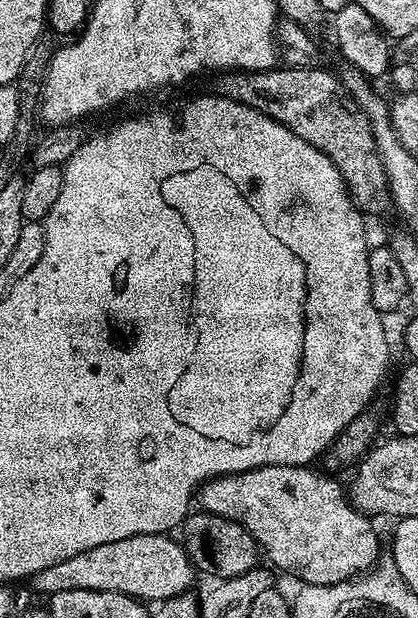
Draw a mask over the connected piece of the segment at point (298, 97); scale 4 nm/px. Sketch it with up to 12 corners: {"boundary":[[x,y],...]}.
{"boundary":[[328,70],[226,71],[213,92],[336,163],[363,214],[391,212],[370,120]]}

